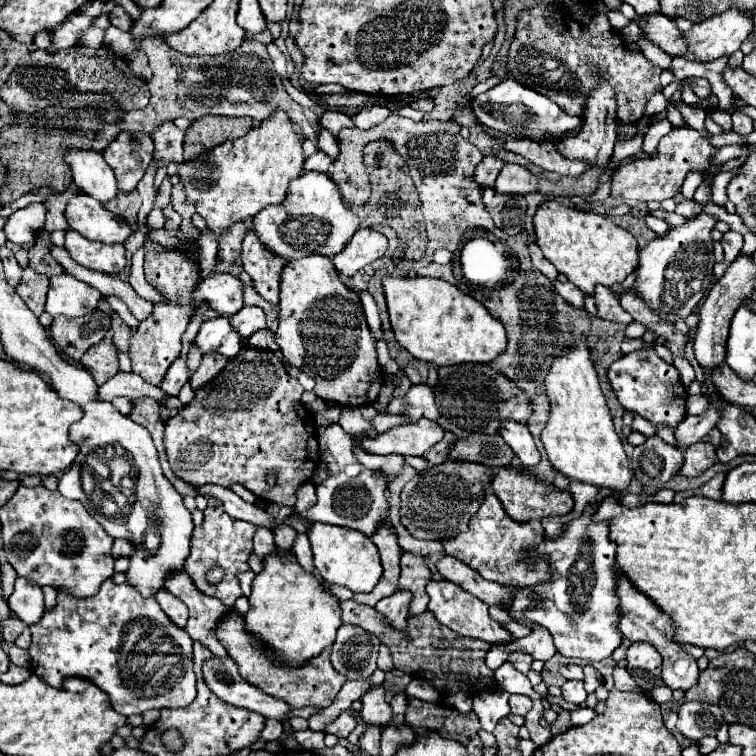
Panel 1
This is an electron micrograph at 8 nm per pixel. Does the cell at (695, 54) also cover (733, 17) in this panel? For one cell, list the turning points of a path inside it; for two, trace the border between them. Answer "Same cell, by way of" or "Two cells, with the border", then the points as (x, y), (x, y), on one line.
Same cell, by way of (719, 35)

